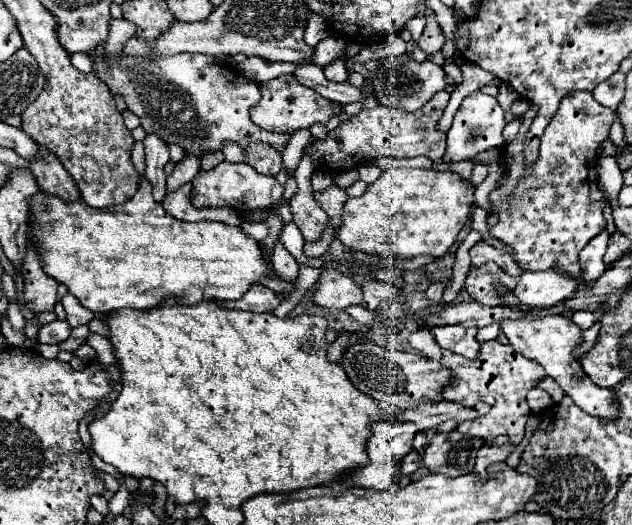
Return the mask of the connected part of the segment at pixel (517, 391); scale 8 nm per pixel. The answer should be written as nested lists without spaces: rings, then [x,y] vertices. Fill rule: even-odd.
[[[426,327],[410,333],[408,343],[420,355],[434,359],[434,361],[442,363],[444,367],[450,367],[450,371],[454,371],[456,381],[450,383],[450,387],[446,387],[446,391],[442,391],[446,401],[454,401],[454,403],[462,403],[462,405],[474,405],[478,401],[484,401],[490,405],[490,413],[486,417],[478,417],[474,421],[466,421],[466,423],[458,425],[460,433],[476,435],[478,439],[484,439],[484,441],[494,441],[498,435],[506,435],[510,439],[510,443],[514,443],[514,445],[518,445],[522,441],[524,425],[530,415],[530,407],[526,403],[526,393],[536,385],[538,379],[546,377],[542,365],[534,363],[532,359],[526,359],[524,355],[514,351],[514,347],[502,345],[498,339],[484,341],[482,349],[480,349],[480,357],[470,361],[460,355],[454,355],[452,351],[442,351],[442,347],[438,347],[438,343],[434,343],[432,331]]]

